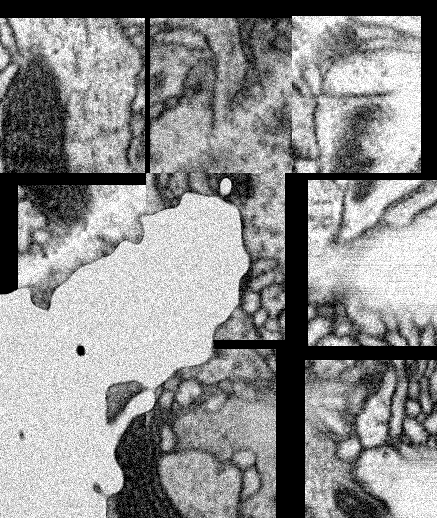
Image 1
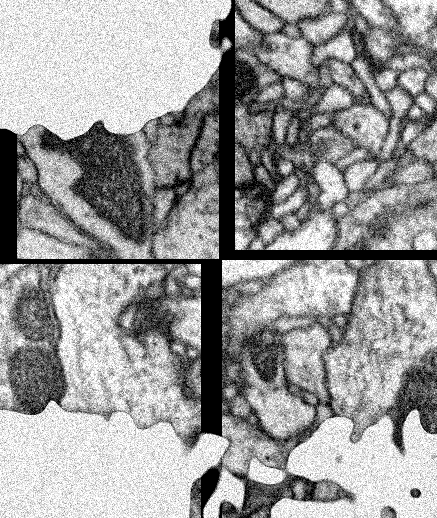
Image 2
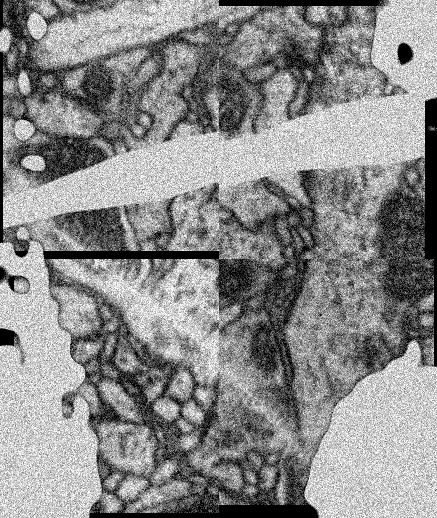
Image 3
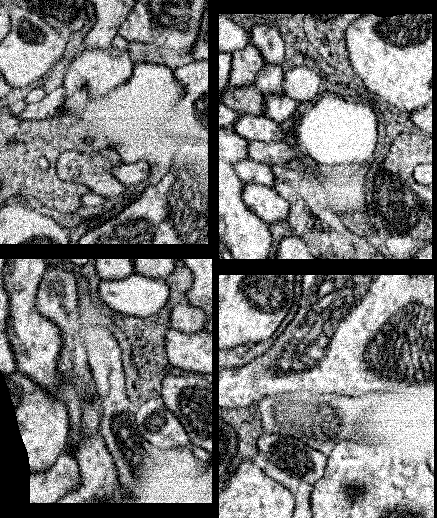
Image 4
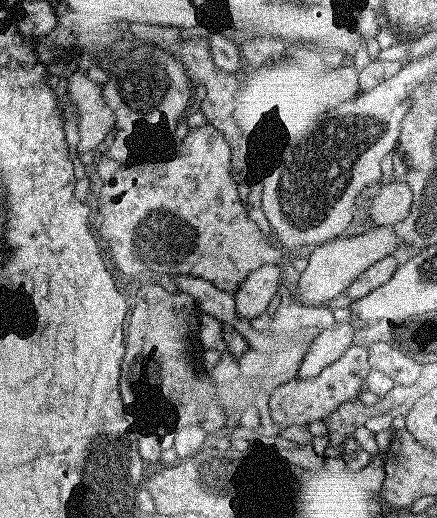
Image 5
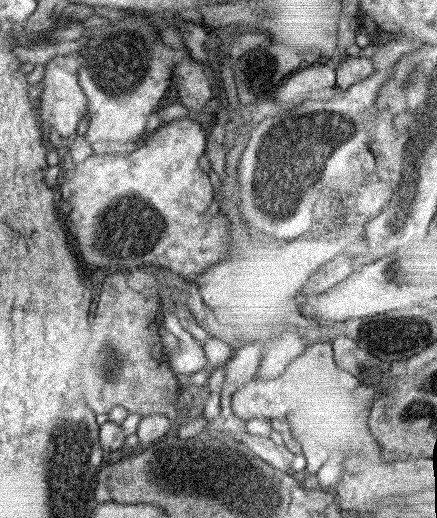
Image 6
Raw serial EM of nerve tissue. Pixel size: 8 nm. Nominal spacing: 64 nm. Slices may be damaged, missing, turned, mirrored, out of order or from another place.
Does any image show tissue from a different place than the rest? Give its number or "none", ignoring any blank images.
4

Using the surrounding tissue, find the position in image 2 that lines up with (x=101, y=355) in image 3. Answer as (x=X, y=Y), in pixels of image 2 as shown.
(x=338, y=43)

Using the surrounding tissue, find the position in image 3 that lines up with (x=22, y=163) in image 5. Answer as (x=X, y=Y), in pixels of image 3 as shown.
(x=367, y=221)

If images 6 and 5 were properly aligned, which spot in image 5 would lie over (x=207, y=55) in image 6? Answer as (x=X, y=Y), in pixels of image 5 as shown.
(x=229, y=63)

